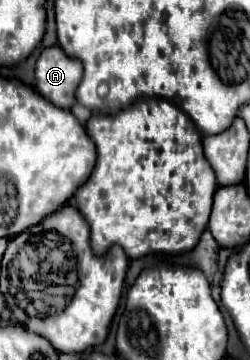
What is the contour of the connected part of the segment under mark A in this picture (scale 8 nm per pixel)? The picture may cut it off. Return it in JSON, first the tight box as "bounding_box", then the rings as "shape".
{"bounding_box":[35,47,83,109],"shape":[[[47,47],[35,65],[35,89],[57,107],[71,109],[75,103],[75,87],[83,75],[83,65],[63,53],[61,47]]]}

